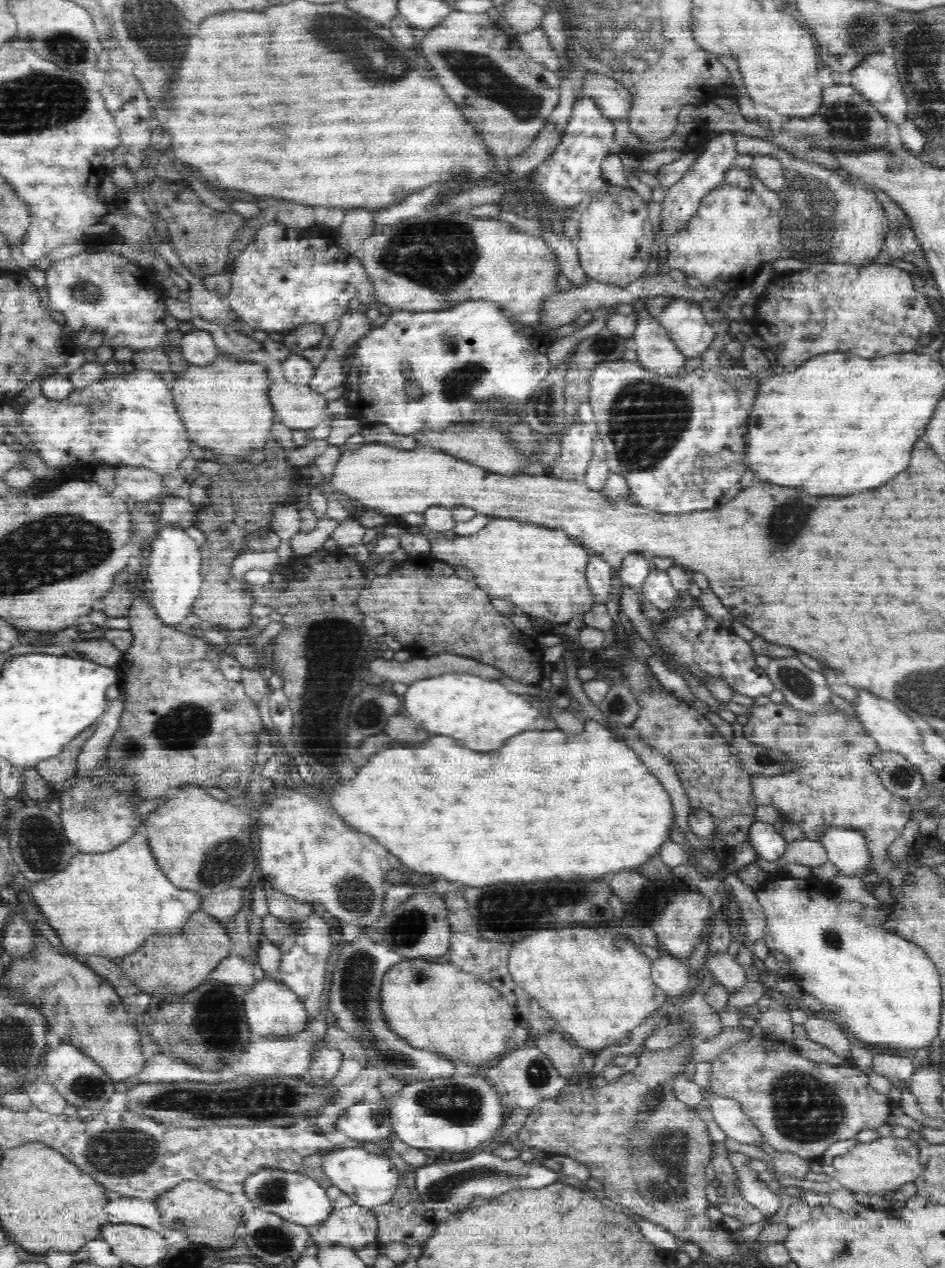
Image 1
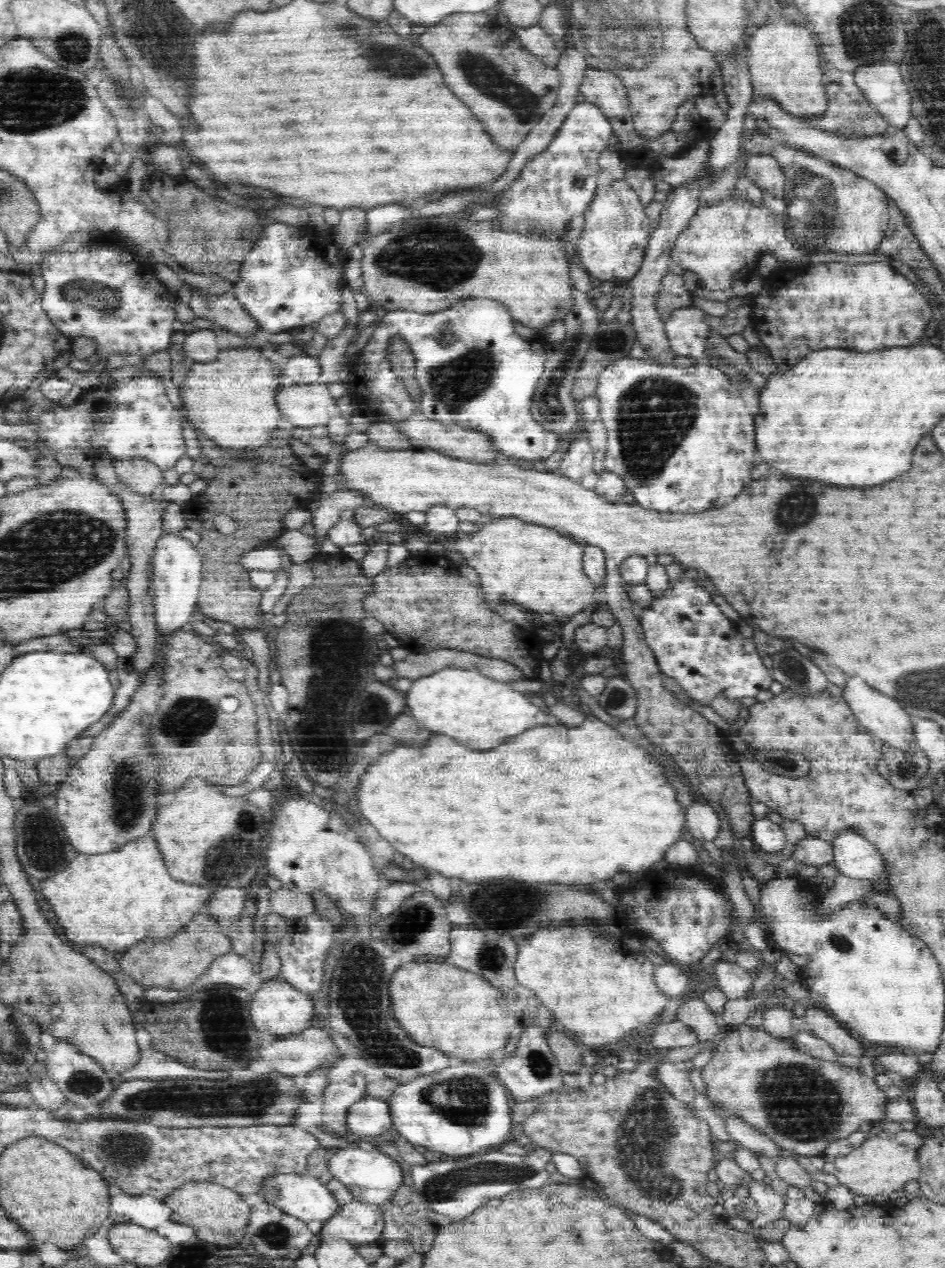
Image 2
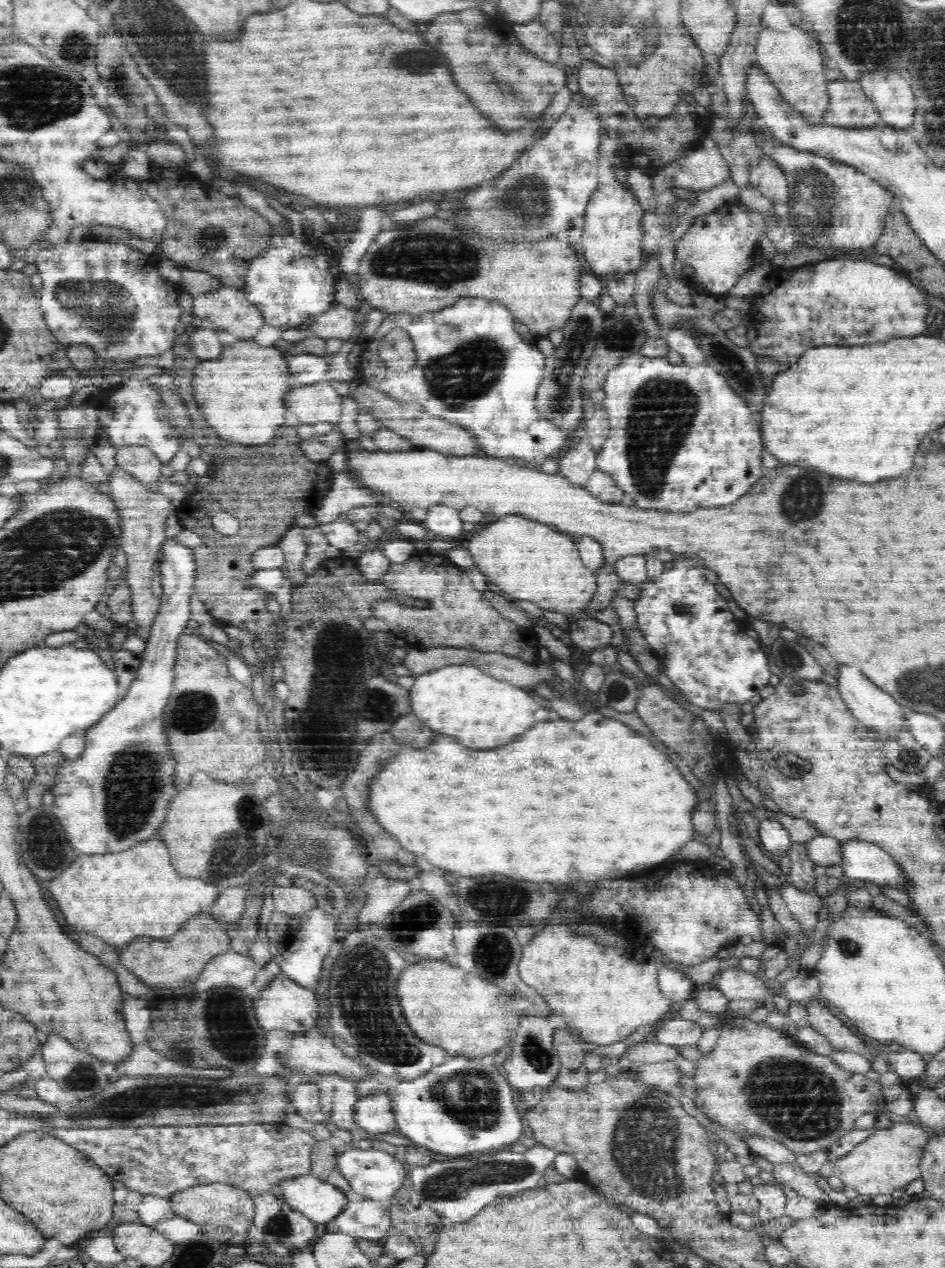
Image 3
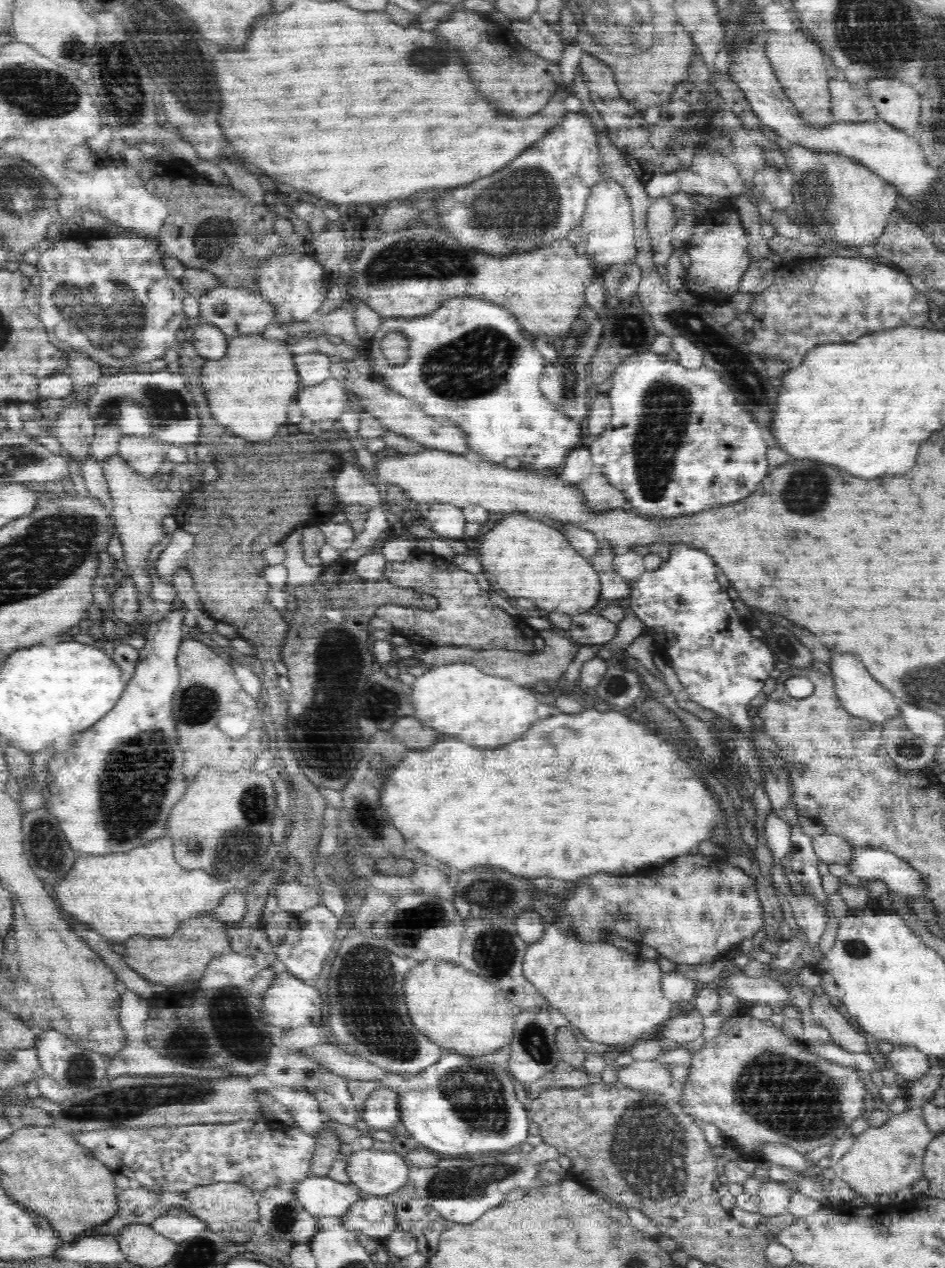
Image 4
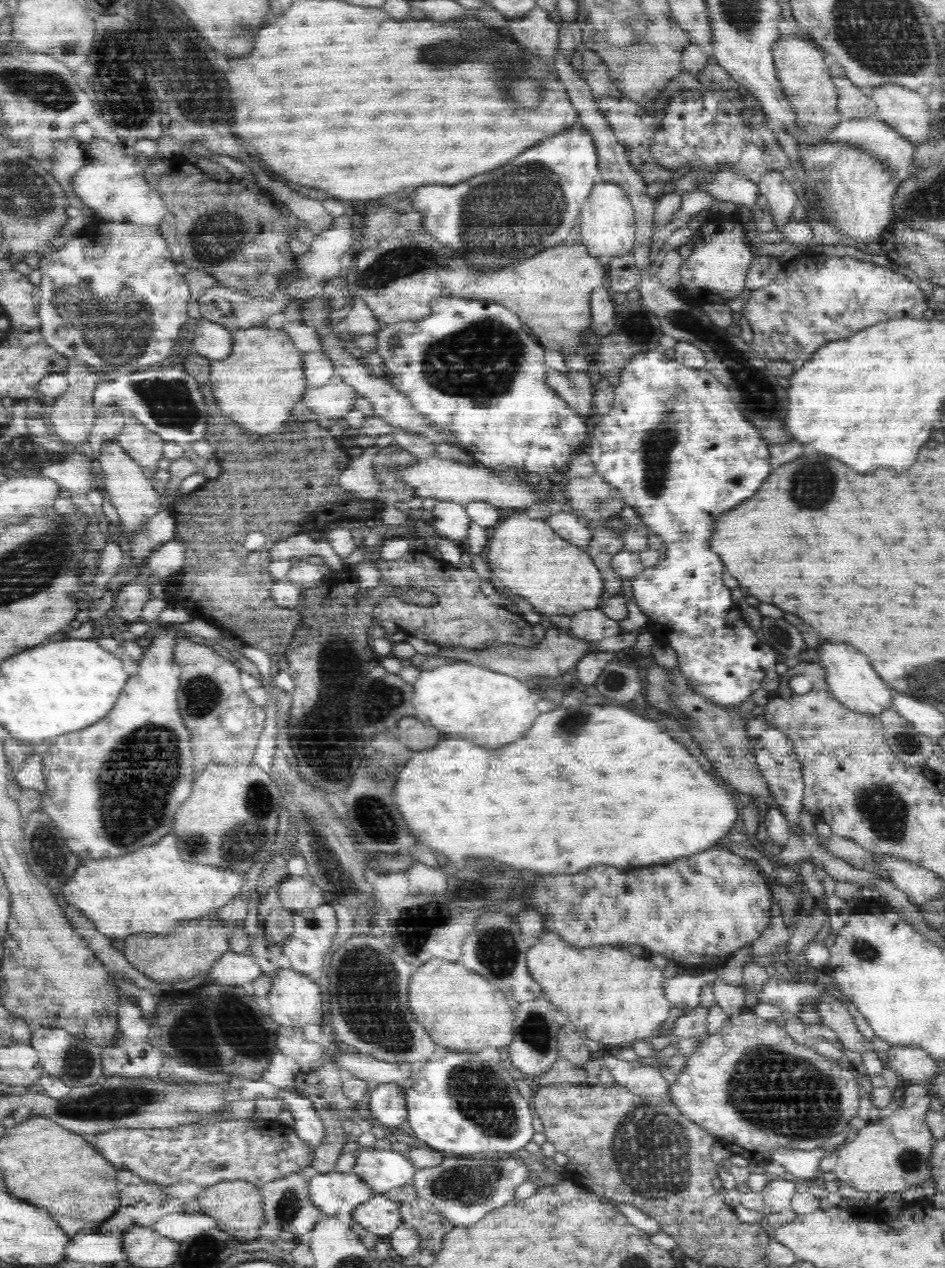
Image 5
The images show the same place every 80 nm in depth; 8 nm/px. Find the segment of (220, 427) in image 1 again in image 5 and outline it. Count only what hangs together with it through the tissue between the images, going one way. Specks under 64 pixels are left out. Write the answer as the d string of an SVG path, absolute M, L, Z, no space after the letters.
M267 327L231 331L231 353L221 361L210 360L208 382L218 408L230 421L238 422L248 433L266 434L278 431L292 414L294 404L300 404L308 390L304 380L304 358L294 348L294 342L286 332L268 330Z

